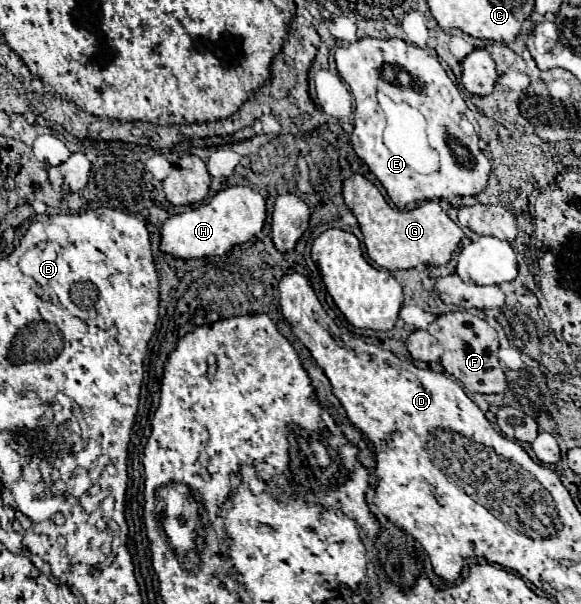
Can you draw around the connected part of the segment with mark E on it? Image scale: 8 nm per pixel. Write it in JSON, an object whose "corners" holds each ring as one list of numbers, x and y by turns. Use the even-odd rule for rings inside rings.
{"corners":[[364,38,336,48,334,58,340,78,350,86,354,96,354,130,350,134,352,148,386,188,386,194,396,208,404,210,408,204,432,198,478,196,486,188,490,162,478,148,480,126,436,56,398,38],[384,68,392,70,392,74,384,74]]}

